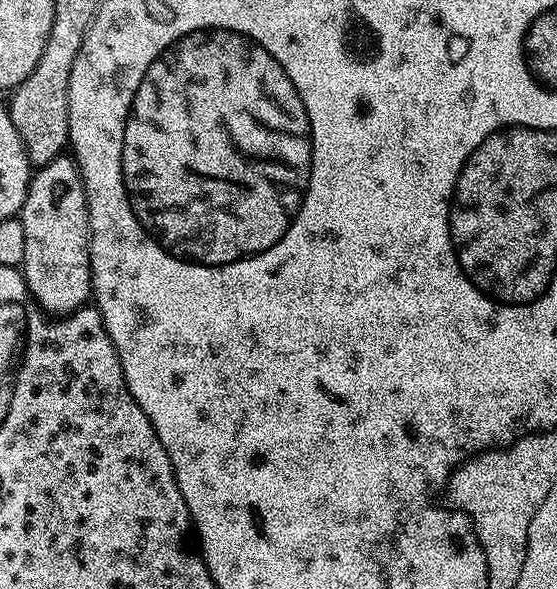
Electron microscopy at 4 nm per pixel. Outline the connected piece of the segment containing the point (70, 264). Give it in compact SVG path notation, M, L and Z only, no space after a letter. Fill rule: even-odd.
M60 155L51 163L40 166L29 178L29 190L25 196L25 202L19 214L19 220L23 223L24 250L23 259L20 263L22 277L25 278L25 285L29 288L29 296L37 302L38 306L49 315L69 315L74 309L80 309L90 300L93 273L89 269L89 212L85 202L85 182L81 179L81 173L77 169L77 162L72 156Z

